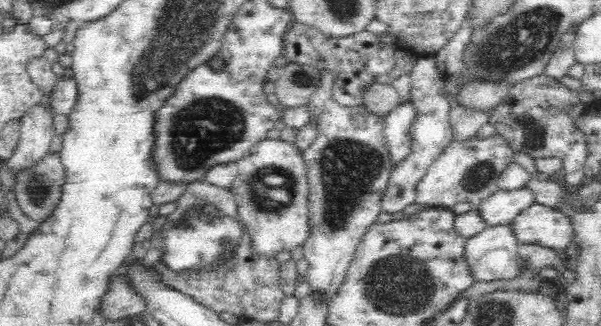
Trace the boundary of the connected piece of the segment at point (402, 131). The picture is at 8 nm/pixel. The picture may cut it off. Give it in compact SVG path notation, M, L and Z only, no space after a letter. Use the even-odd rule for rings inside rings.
M411 102L402 103L390 111L384 127L385 144L391 164L400 165L410 155L411 139L410 124L413 118Z

